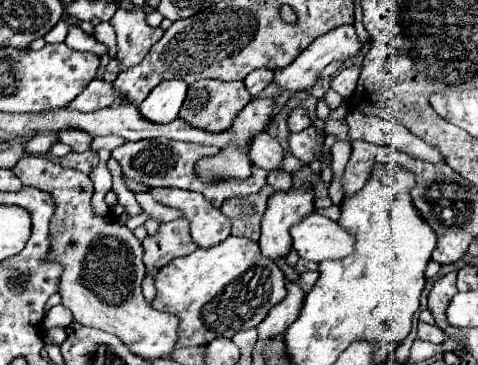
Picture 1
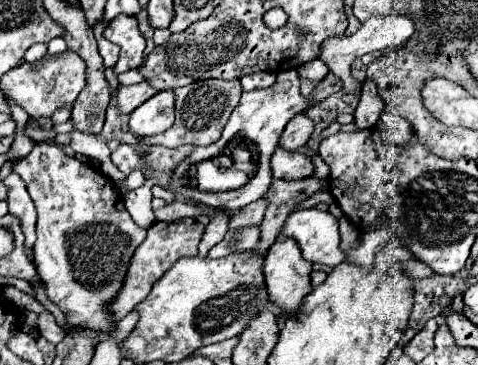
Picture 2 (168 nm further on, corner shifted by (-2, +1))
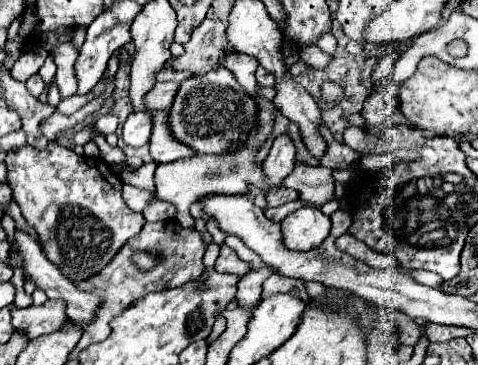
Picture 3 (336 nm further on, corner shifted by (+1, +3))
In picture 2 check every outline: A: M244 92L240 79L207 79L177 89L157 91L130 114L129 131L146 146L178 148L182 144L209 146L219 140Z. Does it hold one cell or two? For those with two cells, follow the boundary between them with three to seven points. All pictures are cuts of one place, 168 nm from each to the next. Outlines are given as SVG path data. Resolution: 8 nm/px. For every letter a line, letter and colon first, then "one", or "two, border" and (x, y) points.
A: two, border (174, 89), (173, 122), (161, 133), (139, 138)

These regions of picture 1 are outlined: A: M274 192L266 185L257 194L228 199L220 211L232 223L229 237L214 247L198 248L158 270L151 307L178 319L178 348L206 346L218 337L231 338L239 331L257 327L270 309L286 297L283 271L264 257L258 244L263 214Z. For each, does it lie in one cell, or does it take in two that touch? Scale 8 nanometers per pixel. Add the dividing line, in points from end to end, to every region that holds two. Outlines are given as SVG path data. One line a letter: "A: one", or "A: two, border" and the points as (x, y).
A: two, border (229, 234), (244, 236), (257, 242)

